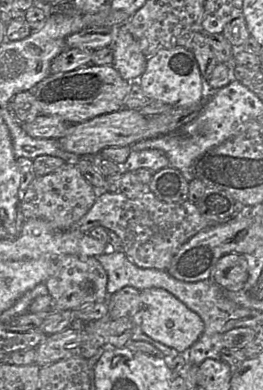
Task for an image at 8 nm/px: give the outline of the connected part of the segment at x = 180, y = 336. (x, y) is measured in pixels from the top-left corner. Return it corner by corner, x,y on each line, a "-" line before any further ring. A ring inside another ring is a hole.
148,288
141,291
138,318
142,331
147,336
179,353
188,351
204,331
204,323
199,315
162,288

